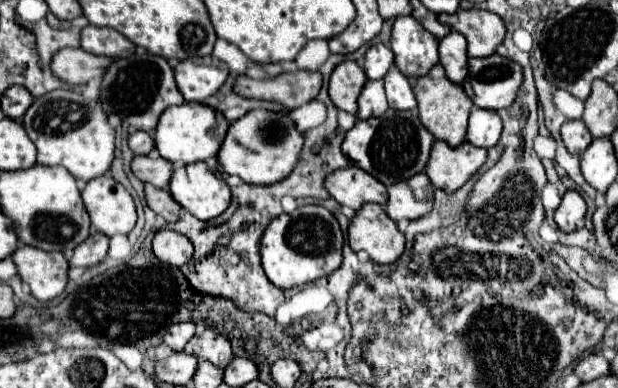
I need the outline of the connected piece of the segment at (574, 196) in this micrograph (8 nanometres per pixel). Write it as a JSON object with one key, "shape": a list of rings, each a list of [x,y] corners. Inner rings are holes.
{"shape":[[[568,190],[562,198],[562,204],[558,206],[556,214],[554,214],[554,220],[558,224],[558,228],[562,232],[574,232],[576,230],[576,222],[580,218],[584,218],[586,214],[586,202],[584,198],[576,192],[576,190]]]}

